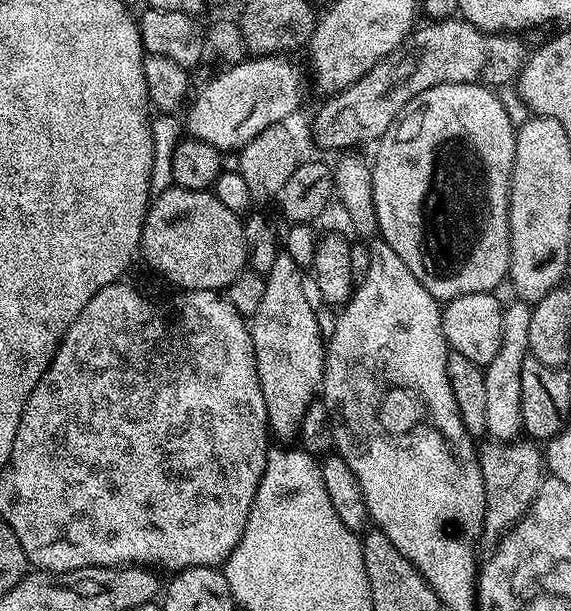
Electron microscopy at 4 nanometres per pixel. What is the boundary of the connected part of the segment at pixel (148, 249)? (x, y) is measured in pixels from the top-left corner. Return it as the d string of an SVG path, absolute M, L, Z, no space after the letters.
M174 185L166 187L164 191L158 192L150 200L147 208L147 216L143 222L143 241L141 244L142 258L147 258L147 263L155 271L160 271L165 278L171 283L176 283L179 289L183 291L217 291L222 292L227 288L240 273L245 270L249 263L249 248L247 246L247 233L245 230L244 220L240 216L233 213L233 209L225 209L225 205L221 205L221 201L210 190L194 191L193 189L185 189L184 187L176 187Z

